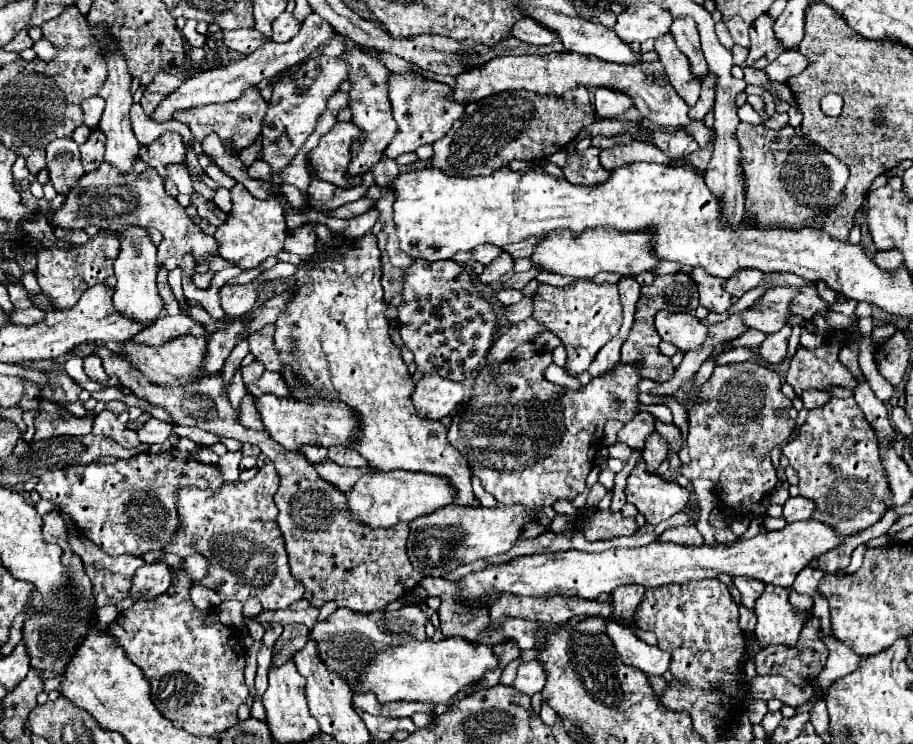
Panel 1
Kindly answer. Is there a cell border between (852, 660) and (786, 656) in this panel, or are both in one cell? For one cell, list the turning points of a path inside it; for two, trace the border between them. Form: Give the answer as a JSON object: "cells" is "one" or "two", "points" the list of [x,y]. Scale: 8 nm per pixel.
{"cells":"two","points":[[812,684],[823,671],[830,654],[825,641],[822,639],[822,635]]}

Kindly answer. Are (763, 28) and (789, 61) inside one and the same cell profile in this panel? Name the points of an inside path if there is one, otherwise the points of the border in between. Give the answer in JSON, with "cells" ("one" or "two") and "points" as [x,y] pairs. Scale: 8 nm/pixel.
{"cells":"two","points":[[765,69],[767,66],[769,66],[769,64],[771,64],[771,62],[774,62],[784,51],[787,50]]}

